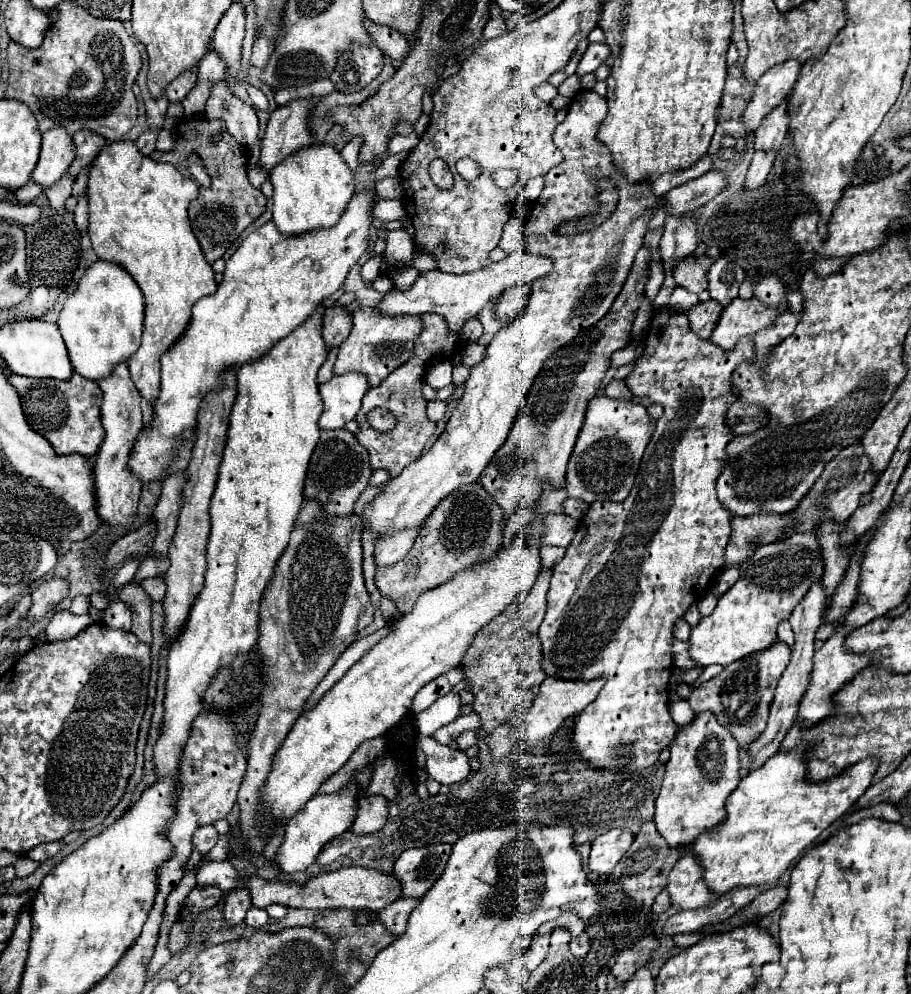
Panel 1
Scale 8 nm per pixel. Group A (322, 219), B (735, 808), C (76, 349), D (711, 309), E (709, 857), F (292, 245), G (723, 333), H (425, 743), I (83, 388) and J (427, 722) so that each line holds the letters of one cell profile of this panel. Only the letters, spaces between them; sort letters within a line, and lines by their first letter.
A
B E
C
D
F
G
H
I
J

